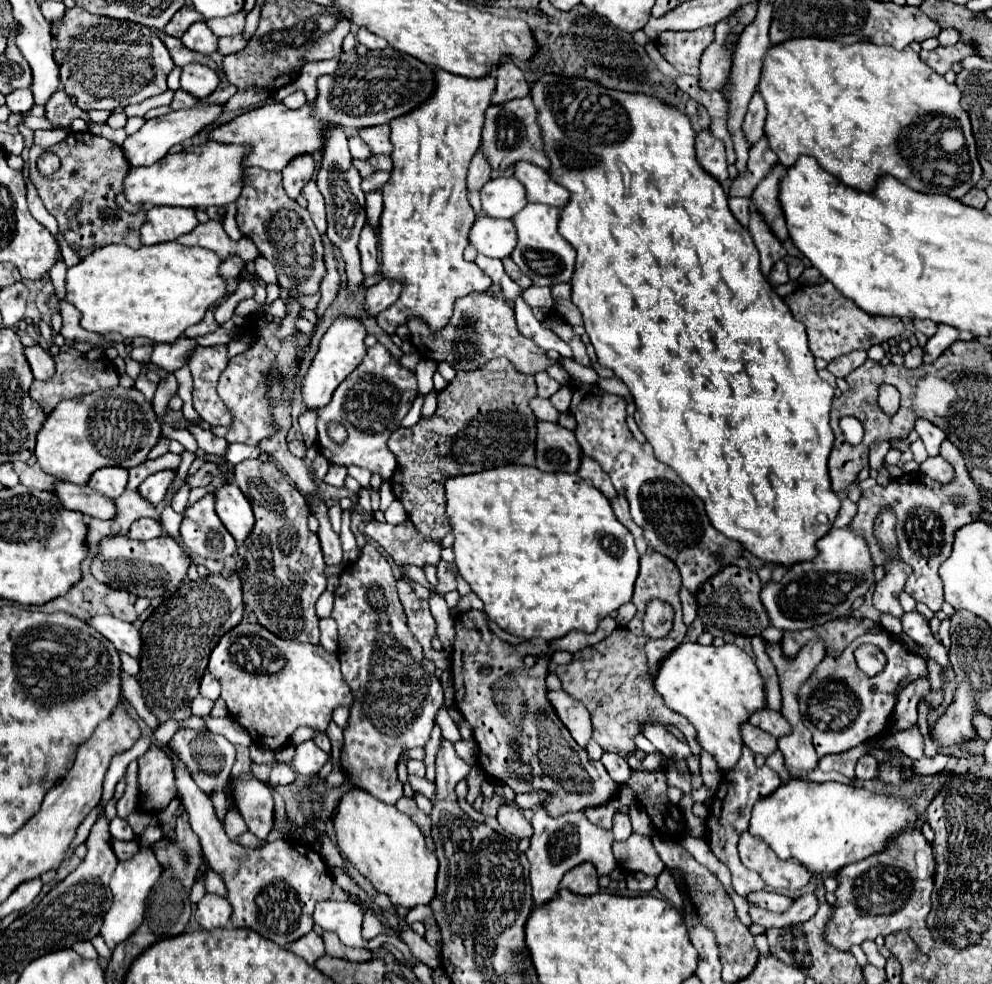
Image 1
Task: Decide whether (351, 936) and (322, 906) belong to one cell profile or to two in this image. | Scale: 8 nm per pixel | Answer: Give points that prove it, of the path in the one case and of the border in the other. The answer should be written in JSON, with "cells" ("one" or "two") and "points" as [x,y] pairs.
{"cells":"one","points":[[337,916]]}

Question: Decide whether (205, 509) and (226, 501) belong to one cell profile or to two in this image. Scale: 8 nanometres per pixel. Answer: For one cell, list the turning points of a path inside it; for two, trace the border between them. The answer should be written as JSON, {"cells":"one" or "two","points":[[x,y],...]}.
{"cells":"two","points":[[214,494],[216,497],[217,515],[224,523],[227,531],[230,531],[231,535],[235,538],[236,544],[238,544]]}

